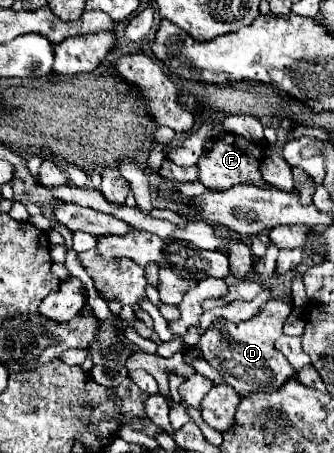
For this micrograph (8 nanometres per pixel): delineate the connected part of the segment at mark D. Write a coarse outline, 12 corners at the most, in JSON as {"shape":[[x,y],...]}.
{"shape":[[291,304],[201,336],[205,360],[239,396],[297,376],[275,340]]}

